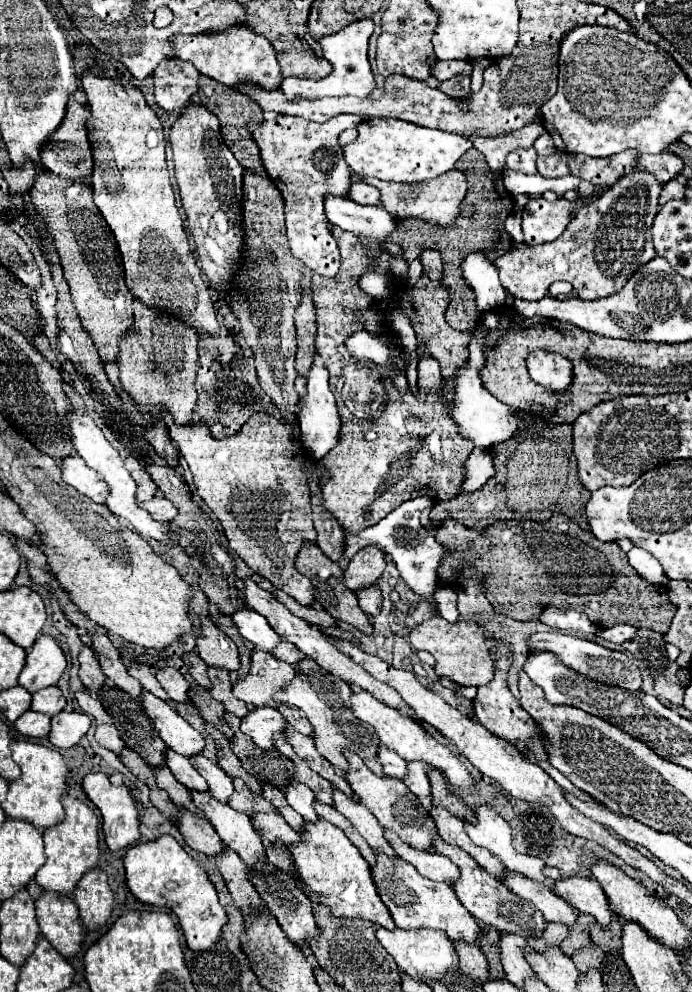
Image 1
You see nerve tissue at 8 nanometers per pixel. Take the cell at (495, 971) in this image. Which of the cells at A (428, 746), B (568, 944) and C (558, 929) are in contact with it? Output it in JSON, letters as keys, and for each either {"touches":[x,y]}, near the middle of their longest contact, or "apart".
{"A":"apart","B":"apart","C":"apart"}

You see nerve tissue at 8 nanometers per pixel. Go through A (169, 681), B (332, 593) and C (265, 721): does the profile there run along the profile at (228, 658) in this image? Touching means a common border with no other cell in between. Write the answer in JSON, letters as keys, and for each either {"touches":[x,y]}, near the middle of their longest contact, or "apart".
{"A":"apart","B":"apart","C":"apart"}

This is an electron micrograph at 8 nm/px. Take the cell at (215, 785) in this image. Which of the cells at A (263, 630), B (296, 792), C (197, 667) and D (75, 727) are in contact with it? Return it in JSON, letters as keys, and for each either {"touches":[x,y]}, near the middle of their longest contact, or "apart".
{"A":"apart","B":"apart","C":"apart","D":"apart"}

